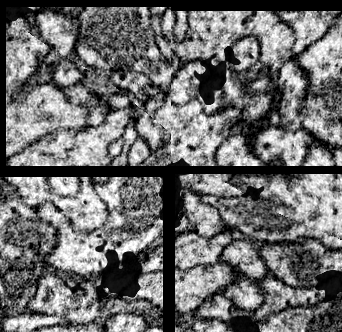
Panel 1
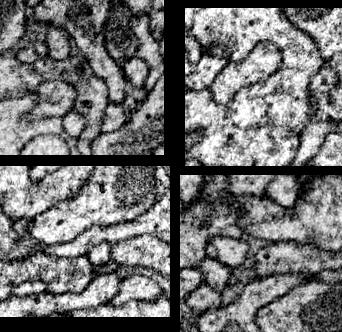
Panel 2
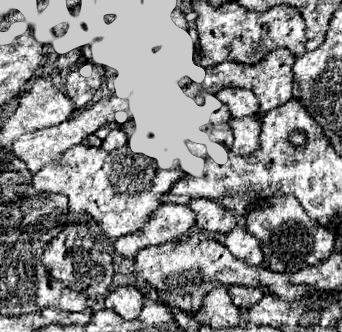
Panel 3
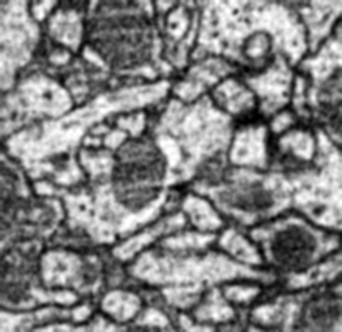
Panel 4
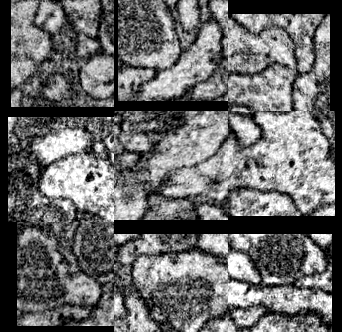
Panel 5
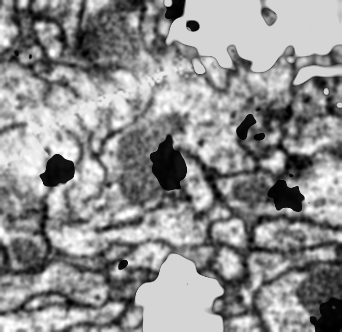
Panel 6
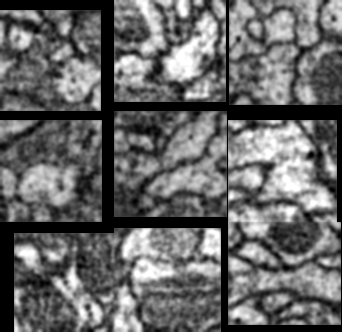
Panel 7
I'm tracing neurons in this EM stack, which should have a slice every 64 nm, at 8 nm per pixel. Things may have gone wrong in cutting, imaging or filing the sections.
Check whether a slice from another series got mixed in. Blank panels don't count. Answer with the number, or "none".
none

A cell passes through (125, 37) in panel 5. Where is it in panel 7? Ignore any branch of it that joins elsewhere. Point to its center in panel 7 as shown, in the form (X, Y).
(118, 10)

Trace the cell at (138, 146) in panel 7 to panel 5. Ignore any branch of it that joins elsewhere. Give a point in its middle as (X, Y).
(134, 142)

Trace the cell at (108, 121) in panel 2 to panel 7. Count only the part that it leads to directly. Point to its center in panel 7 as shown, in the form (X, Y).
(118, 143)

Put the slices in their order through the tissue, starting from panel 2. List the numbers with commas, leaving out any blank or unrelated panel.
2, 6, 1, 4, 3, 5, 7

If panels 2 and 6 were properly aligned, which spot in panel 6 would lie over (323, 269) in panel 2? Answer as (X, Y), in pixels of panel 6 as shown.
(316, 246)

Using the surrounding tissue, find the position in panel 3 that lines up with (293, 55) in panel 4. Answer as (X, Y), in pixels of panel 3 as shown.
(291, 52)

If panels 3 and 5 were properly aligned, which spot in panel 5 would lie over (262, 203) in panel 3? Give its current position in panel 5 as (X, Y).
(252, 201)

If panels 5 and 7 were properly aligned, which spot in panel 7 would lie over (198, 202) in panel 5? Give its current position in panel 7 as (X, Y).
(195, 206)

